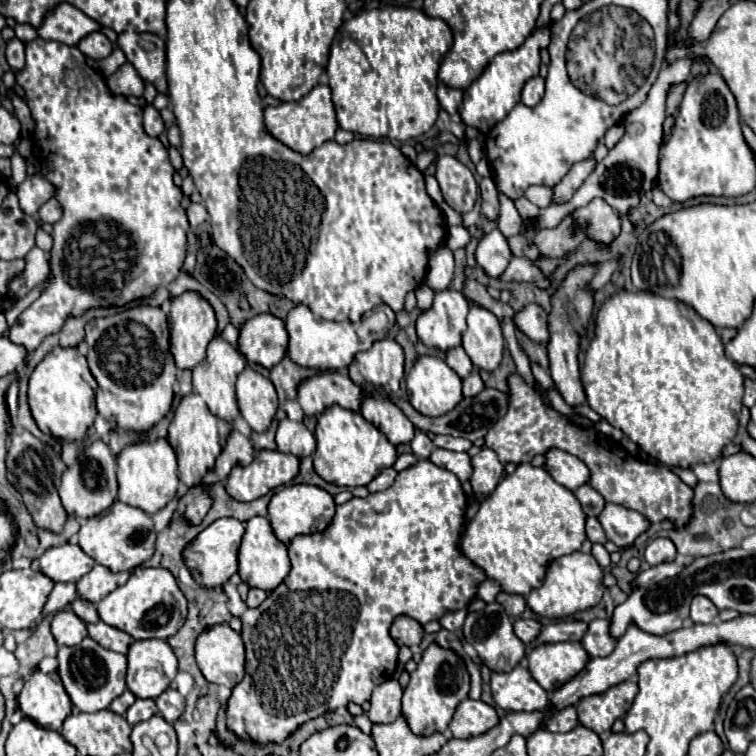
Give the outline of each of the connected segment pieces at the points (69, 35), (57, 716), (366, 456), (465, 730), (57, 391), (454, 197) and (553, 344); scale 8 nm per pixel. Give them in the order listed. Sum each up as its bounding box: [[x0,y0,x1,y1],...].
[[38,4,100,46],[18,670,72,730],[314,406,396,486],[450,698,500,738],[28,346,96,440],[434,156,478,214],[548,266,596,406]]

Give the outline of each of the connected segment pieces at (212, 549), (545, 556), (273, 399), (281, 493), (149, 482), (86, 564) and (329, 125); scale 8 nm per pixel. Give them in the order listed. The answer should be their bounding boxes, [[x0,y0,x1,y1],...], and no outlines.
[[184,518,244,588],[462,464,586,596],[236,366,278,432],[268,484,334,544],[118,438,178,514],[40,544,94,582],[264,84,338,154]]

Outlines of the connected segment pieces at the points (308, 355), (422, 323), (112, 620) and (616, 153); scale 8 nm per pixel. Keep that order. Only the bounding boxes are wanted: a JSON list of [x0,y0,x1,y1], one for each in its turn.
[[284,304,362,370],[416,288,470,350],[96,566,188,640],[538,58,692,228]]

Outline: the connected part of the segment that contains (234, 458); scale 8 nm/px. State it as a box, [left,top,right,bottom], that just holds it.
[212,430,254,478]

